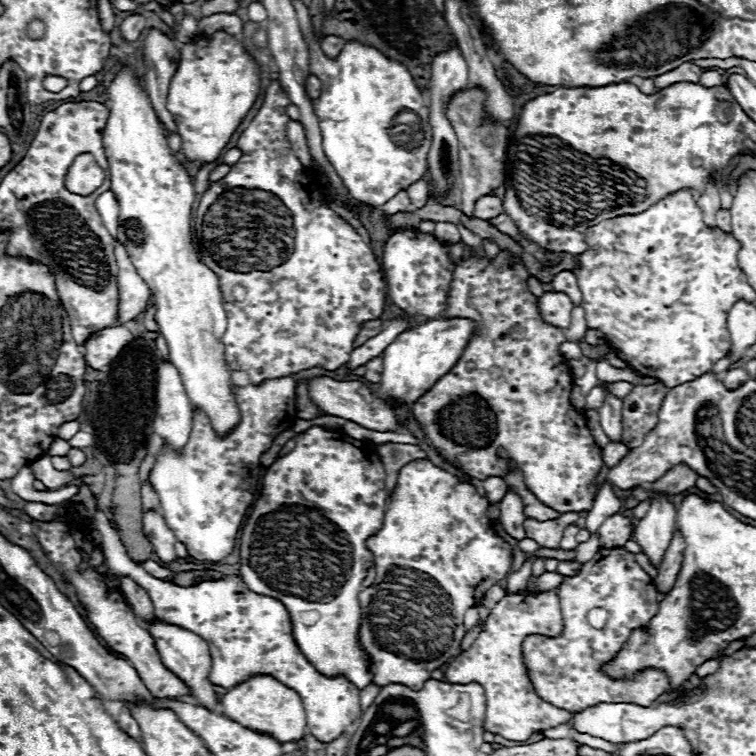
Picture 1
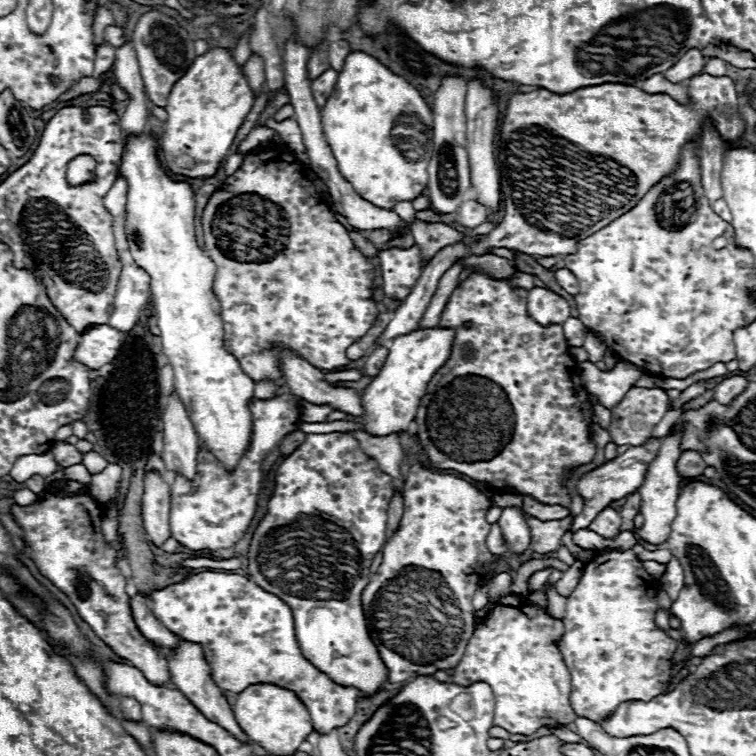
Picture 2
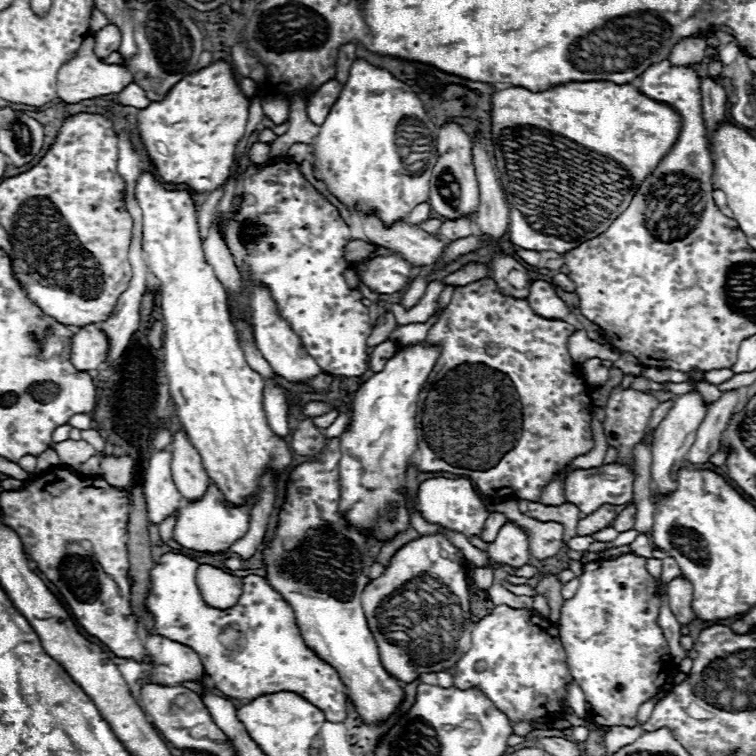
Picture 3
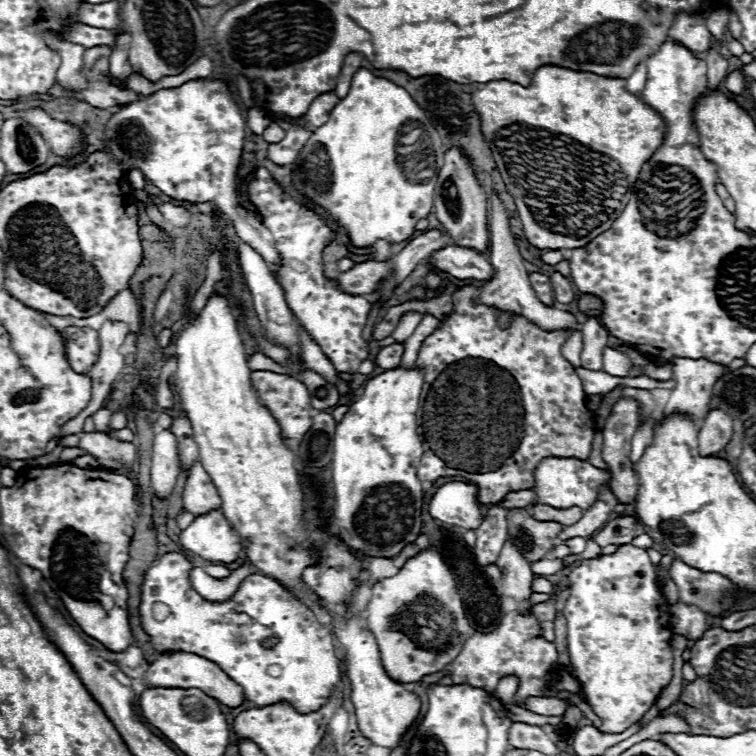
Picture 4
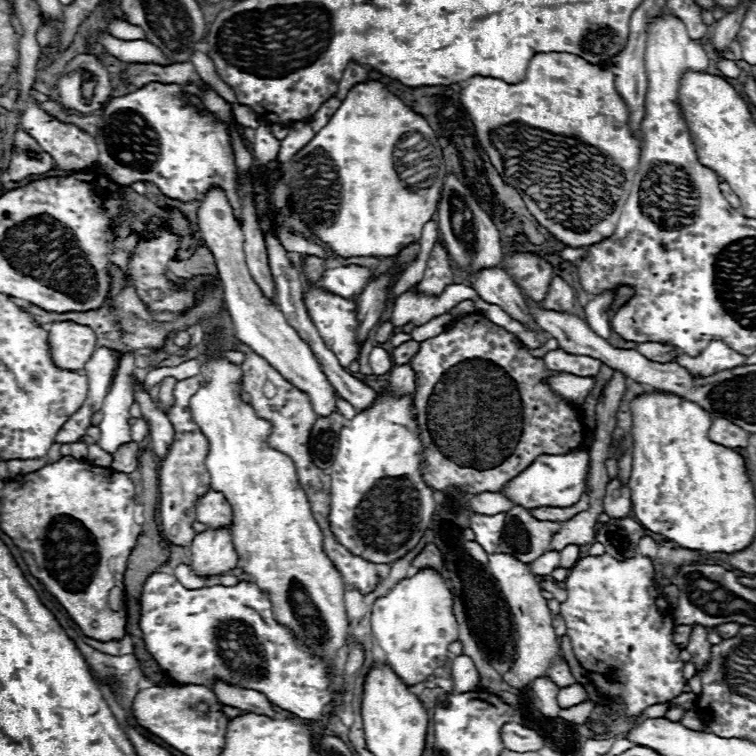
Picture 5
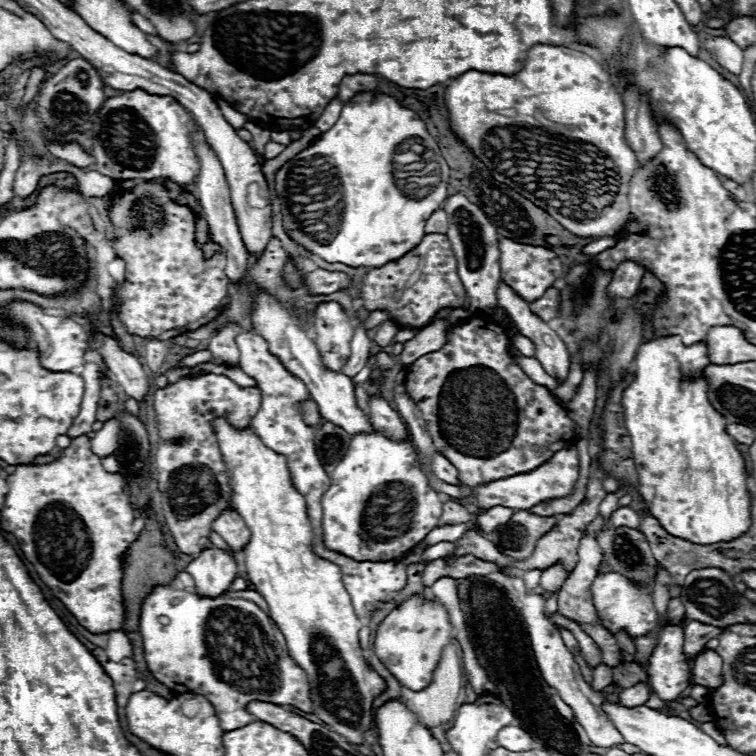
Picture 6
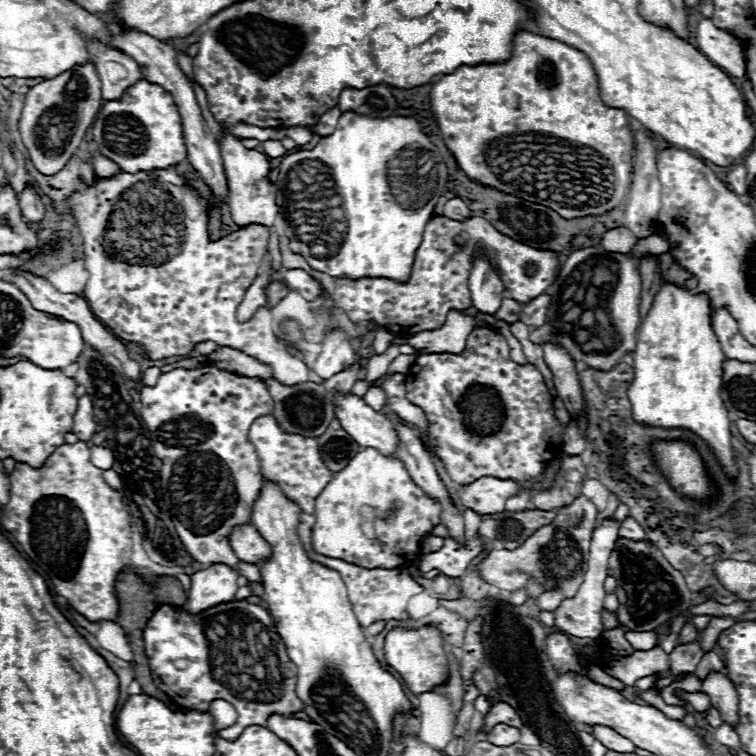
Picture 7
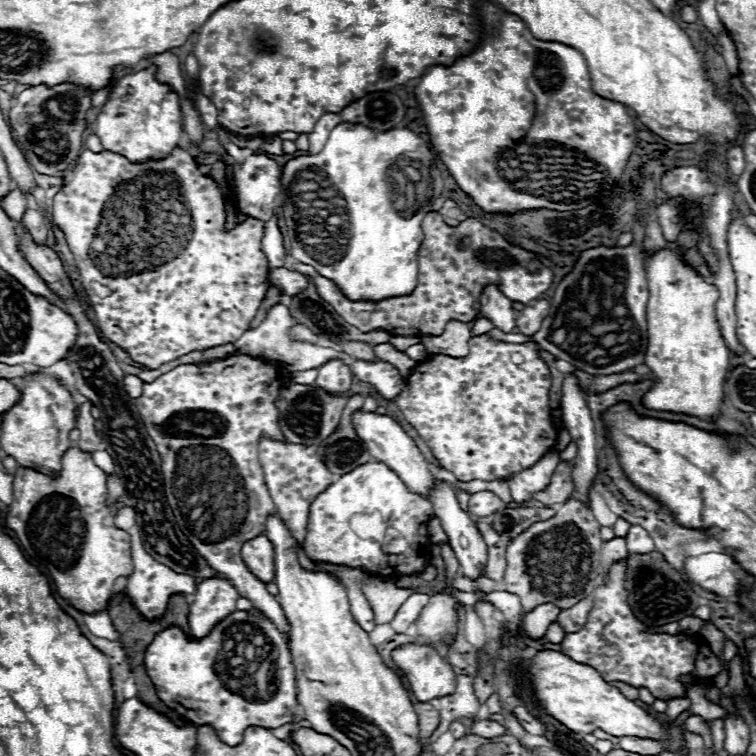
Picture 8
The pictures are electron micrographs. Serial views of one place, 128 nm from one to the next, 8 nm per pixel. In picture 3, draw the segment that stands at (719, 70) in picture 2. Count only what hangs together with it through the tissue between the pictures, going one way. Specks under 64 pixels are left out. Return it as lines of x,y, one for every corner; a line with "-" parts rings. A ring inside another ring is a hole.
732,40
728,46
724,46
724,48
720,50
718,58
720,58
722,66
730,66
730,64
736,60
736,56
738,56
738,54
740,54
740,46
738,46
738,42
736,42
736,40

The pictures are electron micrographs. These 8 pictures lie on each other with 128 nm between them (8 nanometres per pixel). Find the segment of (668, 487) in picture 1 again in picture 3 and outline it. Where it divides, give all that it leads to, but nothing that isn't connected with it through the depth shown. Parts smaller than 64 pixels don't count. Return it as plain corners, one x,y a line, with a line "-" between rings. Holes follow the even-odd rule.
728,390
716,402
710,404
710,408
706,412
706,418
696,432
696,442
688,450
686,462
694,464
694,466
700,466
700,464
708,462
708,458
712,454
718,452
720,434
726,428
726,422
728,422
730,414
734,412
734,406
738,402
736,394
740,394
740,392
738,390

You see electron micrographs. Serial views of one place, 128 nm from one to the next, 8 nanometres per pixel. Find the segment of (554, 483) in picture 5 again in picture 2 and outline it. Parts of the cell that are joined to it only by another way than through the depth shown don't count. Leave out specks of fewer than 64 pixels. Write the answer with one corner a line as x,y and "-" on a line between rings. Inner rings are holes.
648,438
646,444
628,448
624,454
616,456
614,460
606,462
604,466
596,468
594,472
590,472
590,474
586,474
584,478
578,480
578,492
580,492
580,496
584,498
584,504
586,504
586,506
584,506
584,510
574,518
574,522
572,522
572,526
570,526
570,532
572,532
572,534
578,532
580,528
586,528
586,526
598,516
598,512
600,512
602,508
606,508
612,500
624,498
626,494
636,492
636,490
642,486
642,482
644,482
644,478
646,478
646,474
648,474
648,466
650,466
650,462
656,458
656,454
658,454
658,450
660,450
660,446
662,446
662,440
664,440
664,438

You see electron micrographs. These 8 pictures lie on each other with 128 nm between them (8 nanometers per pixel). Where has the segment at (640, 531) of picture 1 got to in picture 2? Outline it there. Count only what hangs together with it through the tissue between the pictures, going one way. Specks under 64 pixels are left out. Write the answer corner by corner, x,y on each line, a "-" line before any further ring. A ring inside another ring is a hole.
682,430
672,436
672,438
666,438
656,460
650,464
650,470
648,470
648,476
644,480
644,484
638,488
640,496
642,496
642,506
640,506
640,512
644,516
644,524
642,528
636,530
636,536
656,548
662,548
666,542
668,542
668,536
670,536
670,524
672,520
676,518
676,500
678,500
678,494
680,494
680,476
676,472
676,462
680,458
680,436
682,436

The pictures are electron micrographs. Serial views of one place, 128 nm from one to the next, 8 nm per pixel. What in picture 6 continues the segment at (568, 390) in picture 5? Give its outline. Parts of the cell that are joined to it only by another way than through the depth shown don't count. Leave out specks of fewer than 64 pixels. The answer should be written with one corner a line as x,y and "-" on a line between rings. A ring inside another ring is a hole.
514,348
514,354
516,354
516,360
518,360
518,364
522,366
522,370
526,370
526,374
528,374
536,384
546,386
548,390
556,390
556,388
560,386
560,382
558,382
556,378
552,378
552,376
548,376
548,374
544,372
544,368
540,366
540,362
538,362
536,358
524,358
522,354
518,354
516,348

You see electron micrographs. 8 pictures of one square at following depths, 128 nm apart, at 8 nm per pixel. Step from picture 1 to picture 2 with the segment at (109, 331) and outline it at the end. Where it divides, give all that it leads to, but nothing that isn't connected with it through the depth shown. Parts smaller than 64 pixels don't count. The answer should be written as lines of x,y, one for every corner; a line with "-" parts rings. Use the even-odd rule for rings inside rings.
102,324
102,326
92,326
80,336
80,344
76,348
74,360
82,362
84,366
98,370
100,366
112,362
124,344
124,332

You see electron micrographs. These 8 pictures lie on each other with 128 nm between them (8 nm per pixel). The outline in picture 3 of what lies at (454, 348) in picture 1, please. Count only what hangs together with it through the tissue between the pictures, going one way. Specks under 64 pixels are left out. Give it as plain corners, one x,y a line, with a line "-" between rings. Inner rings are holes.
414,344
398,348
386,362
384,370
368,378
356,392
352,426
340,436
340,512
354,526
374,532
380,540
392,538
410,522
400,486
406,478
406,464
410,462
418,442
414,422
418,394
438,356
440,346

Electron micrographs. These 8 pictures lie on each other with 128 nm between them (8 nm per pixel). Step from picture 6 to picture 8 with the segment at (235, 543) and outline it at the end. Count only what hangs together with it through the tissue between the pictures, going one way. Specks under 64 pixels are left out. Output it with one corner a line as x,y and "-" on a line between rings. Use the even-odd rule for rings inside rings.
260,534
252,540
246,540
242,544
242,560
244,564
248,566
248,570
262,582
270,582
274,578
274,558
276,558
276,552
274,552
274,546
272,542

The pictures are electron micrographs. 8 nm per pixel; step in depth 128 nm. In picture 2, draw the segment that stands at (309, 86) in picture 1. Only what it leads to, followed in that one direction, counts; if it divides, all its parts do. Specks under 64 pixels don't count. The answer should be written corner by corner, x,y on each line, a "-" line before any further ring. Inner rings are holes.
332,68
326,70
326,72
320,74
316,80
310,82
310,88
312,88
314,100
316,100
316,104
318,104
320,108
326,104
326,98
330,96
334,84
336,84
336,72
334,72

